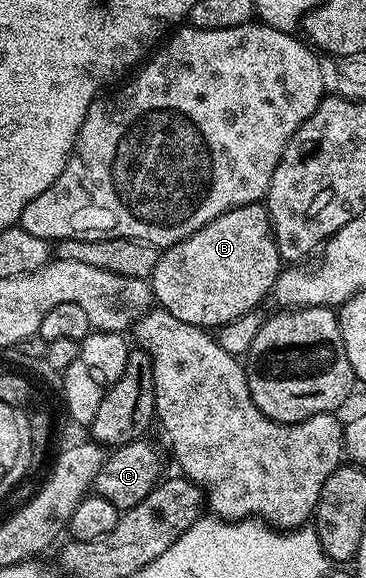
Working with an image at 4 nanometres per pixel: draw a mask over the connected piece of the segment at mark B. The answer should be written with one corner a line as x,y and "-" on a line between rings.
259,202
230,209
173,247
163,248
158,265
154,265
150,286
155,302
163,310
178,317
178,321
213,329
212,327
220,327
223,323
232,323
235,319
242,318
264,298
267,300
281,270
282,260
276,239
272,236
272,219
268,216
267,206

